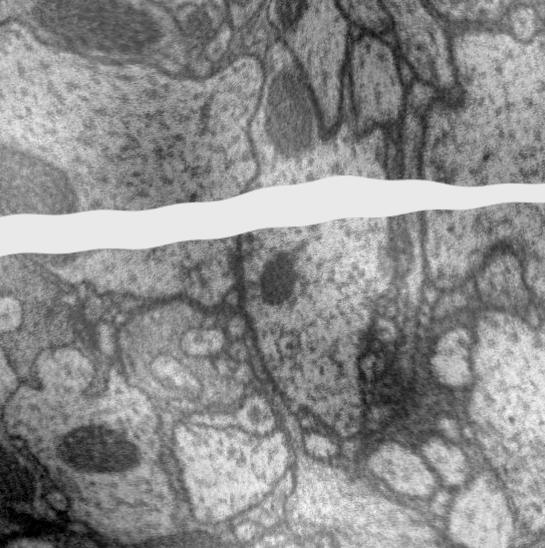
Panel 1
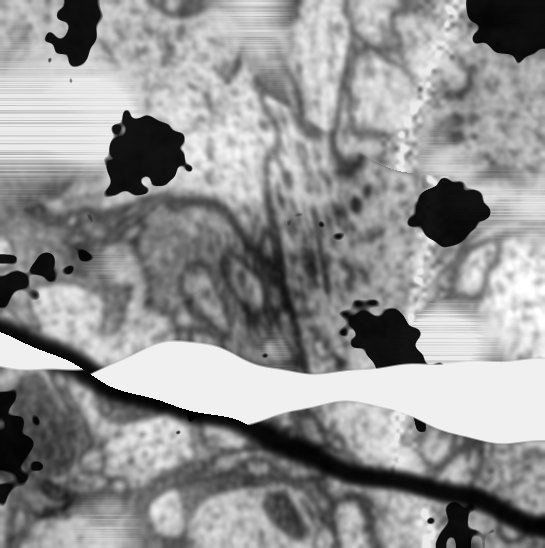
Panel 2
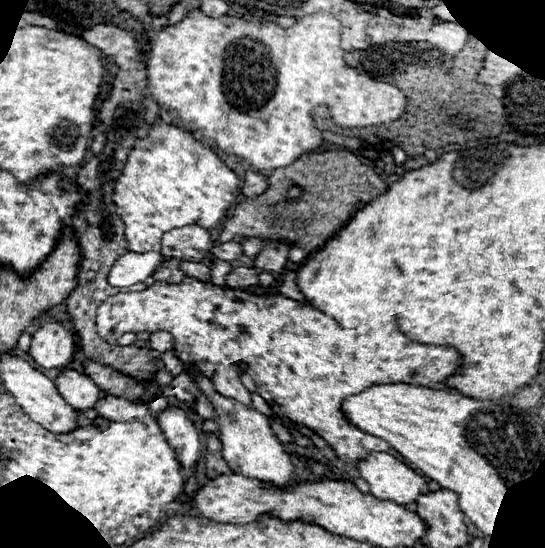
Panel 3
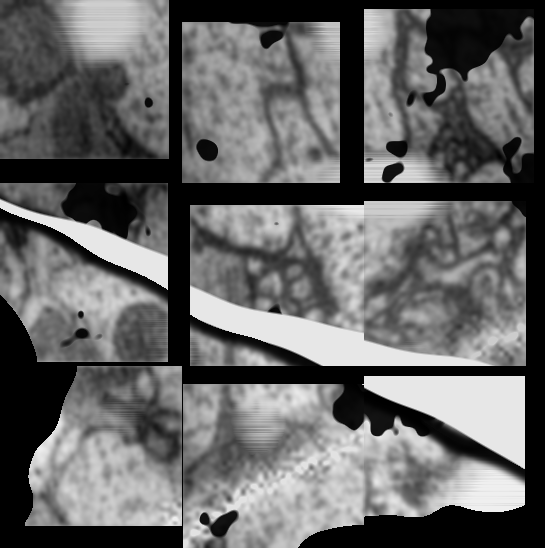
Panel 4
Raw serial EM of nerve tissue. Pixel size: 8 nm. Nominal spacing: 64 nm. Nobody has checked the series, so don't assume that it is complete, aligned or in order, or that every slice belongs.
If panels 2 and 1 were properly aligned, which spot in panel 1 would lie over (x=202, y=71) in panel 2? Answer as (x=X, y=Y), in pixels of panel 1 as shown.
(x=229, y=121)

